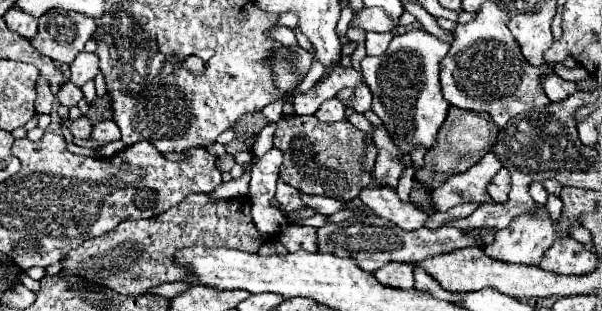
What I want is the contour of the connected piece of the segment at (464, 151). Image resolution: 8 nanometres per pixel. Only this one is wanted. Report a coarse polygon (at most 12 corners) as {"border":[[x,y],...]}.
{"border":[[450,107],[416,175],[426,189],[492,151],[498,127]]}

